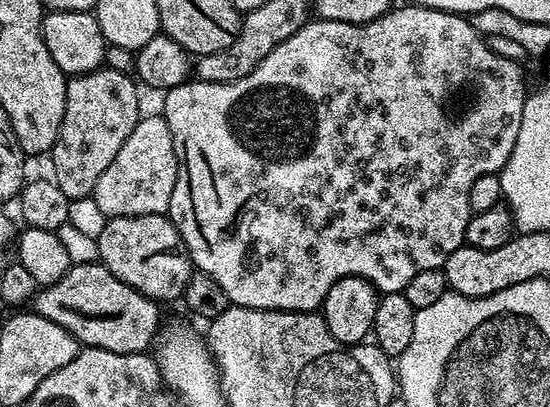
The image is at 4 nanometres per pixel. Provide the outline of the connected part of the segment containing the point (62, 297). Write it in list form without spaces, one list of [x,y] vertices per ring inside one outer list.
[[[99,262],[72,265],[62,278],[58,278],[58,282],[41,287],[34,303],[38,315],[50,318],[50,322],[58,322],[58,326],[62,326],[62,330],[69,332],[81,345],[114,350],[114,354],[147,353],[162,328],[161,305],[114,278],[108,267]]]

